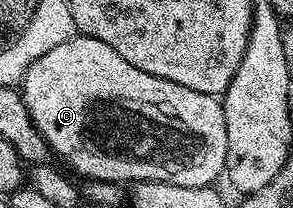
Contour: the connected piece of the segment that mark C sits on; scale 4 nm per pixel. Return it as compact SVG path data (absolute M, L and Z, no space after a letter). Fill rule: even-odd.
M75 34L69 40L60 42L52 50L48 50L40 58L36 58L30 64L30 69L26 71L20 81L20 91L24 102L28 106L30 116L33 117L35 123L42 130L47 141L66 152L69 148L83 148L90 156L95 156L98 160L107 160L111 164L109 175L118 178L121 174L122 156L126 156L126 168L130 171L131 181L149 182L155 180L161 184L171 184L172 186L192 186L193 188L209 188L215 182L217 176L221 177L224 172L226 161L226 150L228 140L228 130L224 122L224 110L222 109L221 99L217 95L209 92L201 92L200 90L192 90L188 86L180 86L180 82L172 82L168 78L160 78L156 74L145 72L143 68L132 66L132 62L128 62L124 58L120 58L120 54L116 54L116 50L112 50L112 46L104 46L104 42L100 42L91 36L83 36Z

